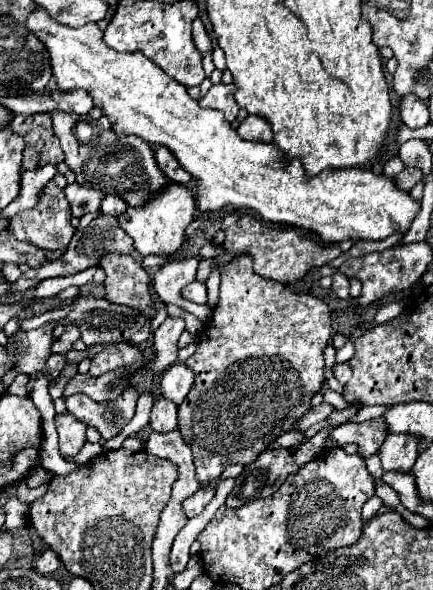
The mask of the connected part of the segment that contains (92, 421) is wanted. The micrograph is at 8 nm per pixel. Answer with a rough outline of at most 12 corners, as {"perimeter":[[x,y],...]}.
{"perimeter":[[128,387],[116,401],[84,393],[64,397],[66,409],[112,439],[134,417],[138,395]]}

